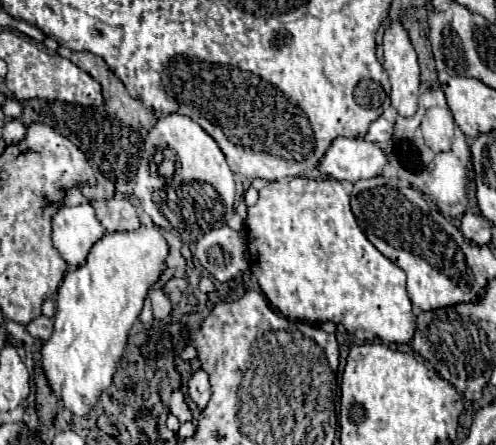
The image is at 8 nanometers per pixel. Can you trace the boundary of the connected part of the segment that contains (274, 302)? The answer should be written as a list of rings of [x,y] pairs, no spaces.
[[[289,178],[271,182],[259,192],[255,206],[247,208],[249,266],[261,292],[271,306],[287,320],[301,322],[335,322],[343,324],[349,334],[363,342],[407,344],[415,334],[415,312],[405,290],[405,272],[385,258],[361,232],[349,206],[349,194],[337,180]]]

